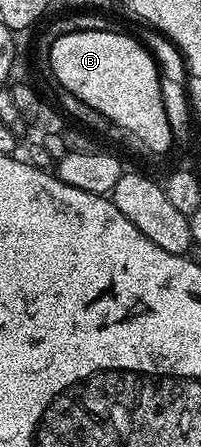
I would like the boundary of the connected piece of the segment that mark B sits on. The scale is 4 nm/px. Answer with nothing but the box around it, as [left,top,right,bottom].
[48,29,175,154]

